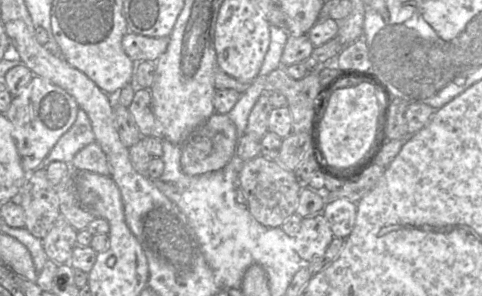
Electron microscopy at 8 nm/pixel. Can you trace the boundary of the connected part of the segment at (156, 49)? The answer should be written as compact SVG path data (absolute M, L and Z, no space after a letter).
M128 32L122 39L122 47L133 62L156 60L166 51L169 37L147 37Z

